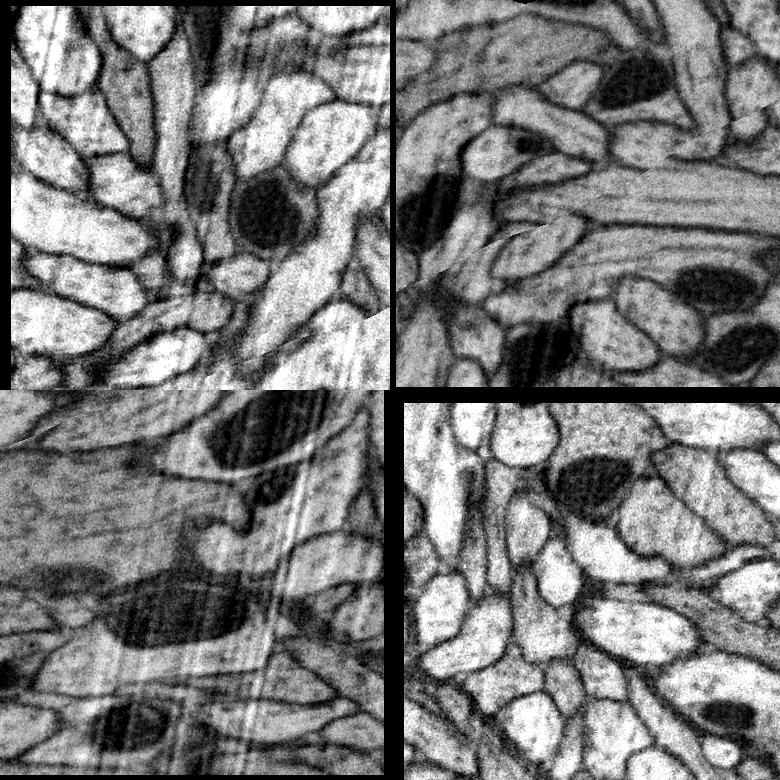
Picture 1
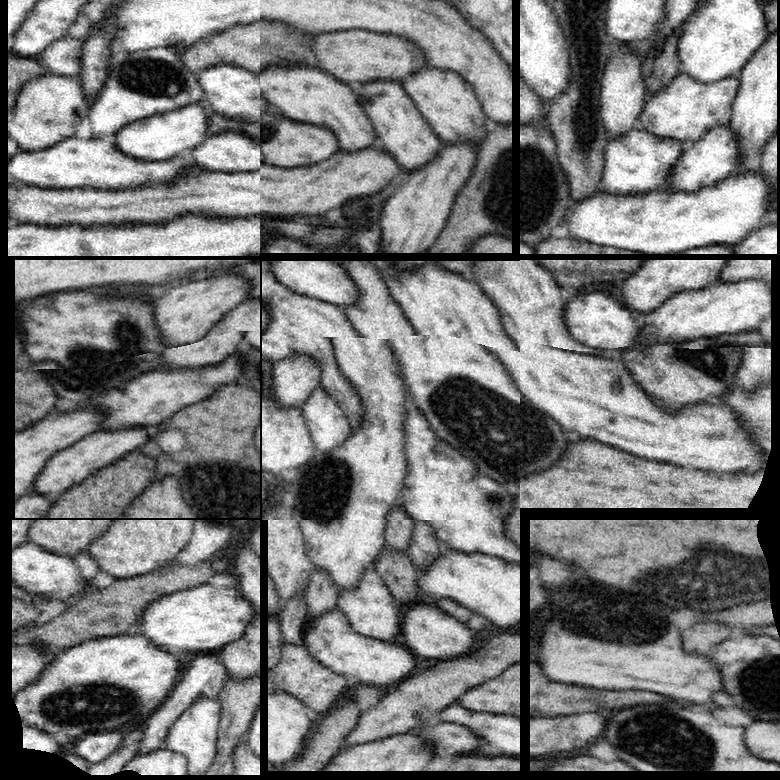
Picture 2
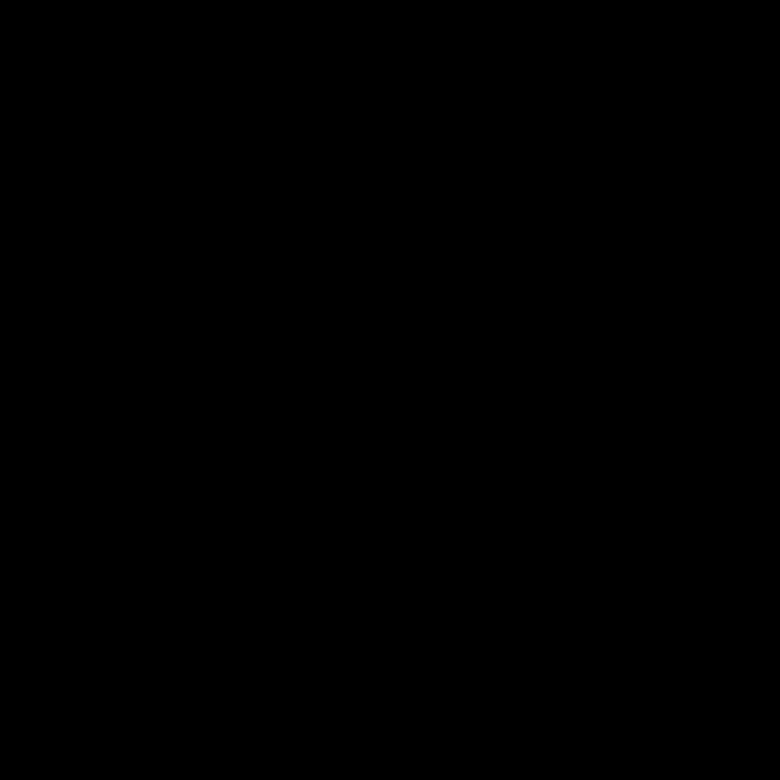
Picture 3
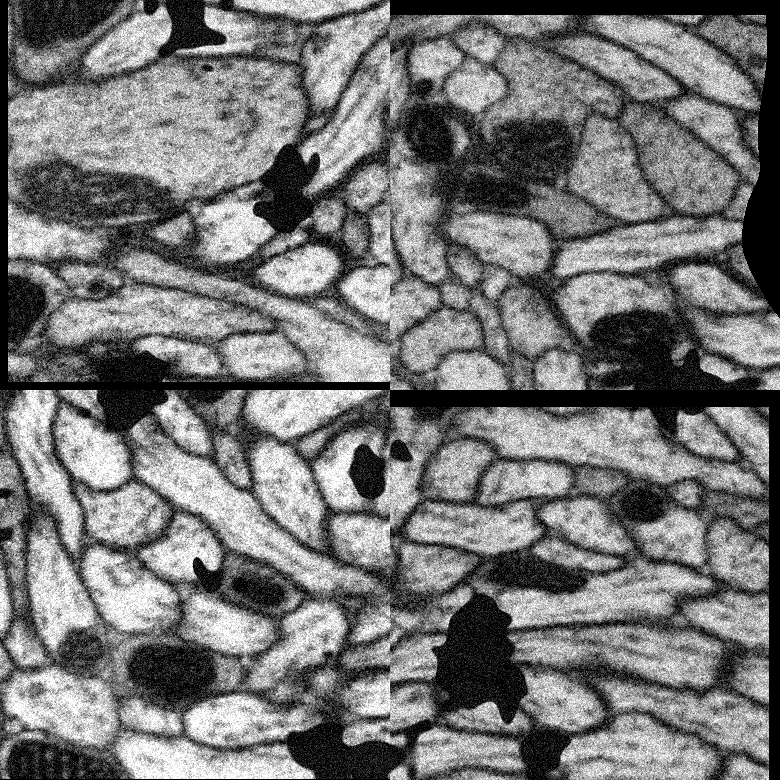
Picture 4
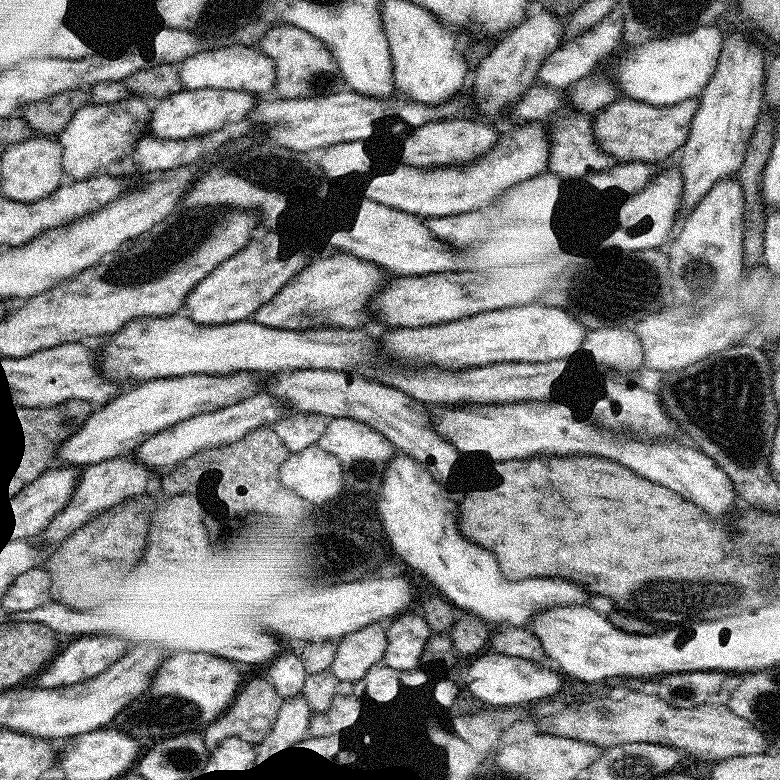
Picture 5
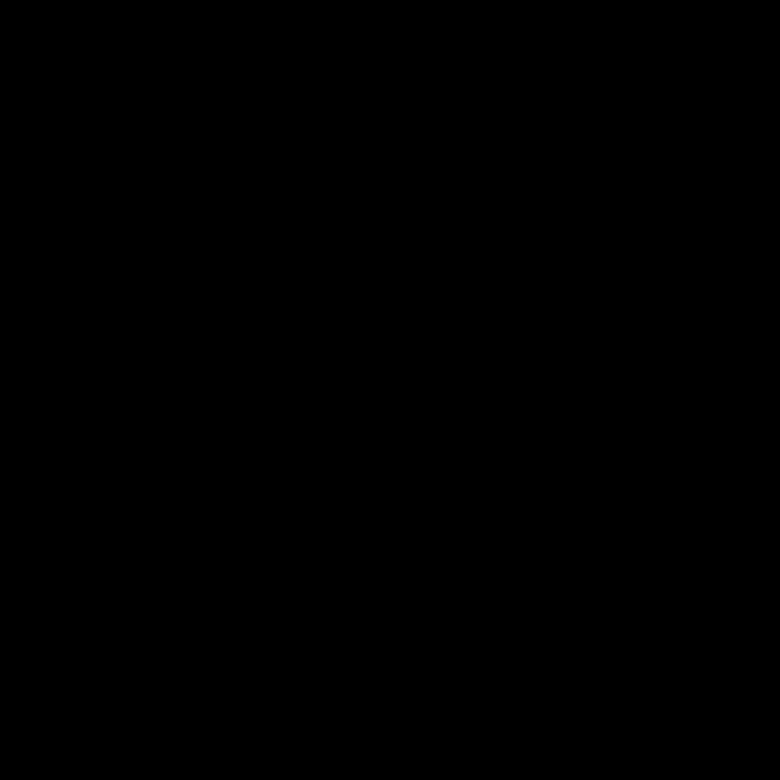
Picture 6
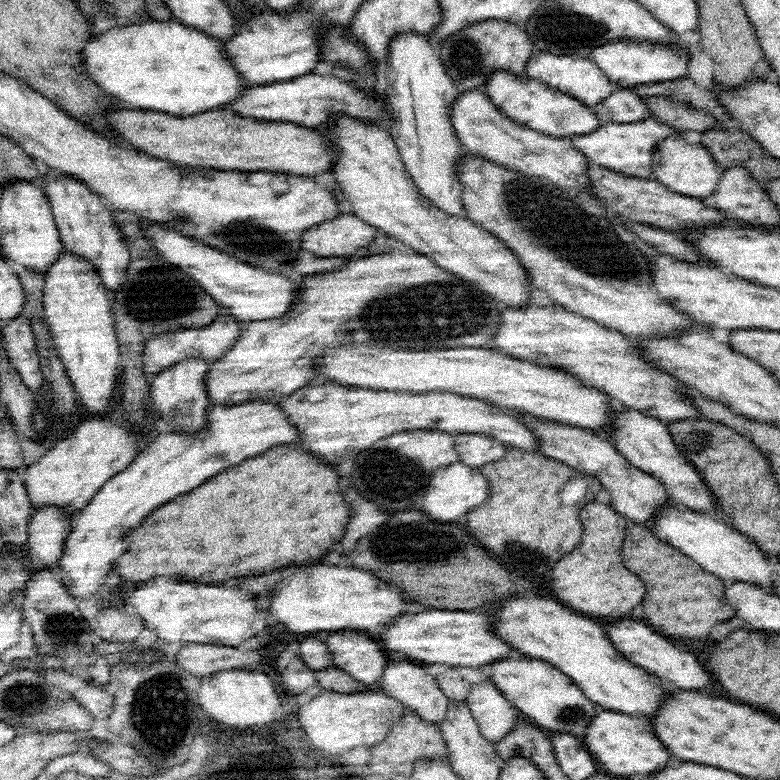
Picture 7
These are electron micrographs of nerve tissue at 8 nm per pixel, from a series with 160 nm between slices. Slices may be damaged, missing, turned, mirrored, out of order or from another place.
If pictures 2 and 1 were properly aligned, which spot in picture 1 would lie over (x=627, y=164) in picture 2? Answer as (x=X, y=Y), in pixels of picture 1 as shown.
(x=160, y=184)

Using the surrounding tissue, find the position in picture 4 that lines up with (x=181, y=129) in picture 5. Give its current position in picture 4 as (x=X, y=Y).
(x=587, y=536)

